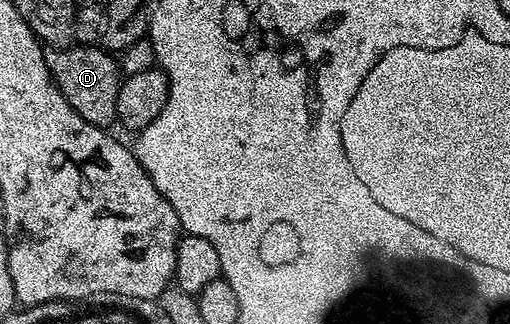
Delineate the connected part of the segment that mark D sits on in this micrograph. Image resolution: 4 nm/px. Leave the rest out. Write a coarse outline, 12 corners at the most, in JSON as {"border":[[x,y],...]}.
{"border":[[48,45],[49,75],[69,107],[111,127],[121,80],[99,45]]}

